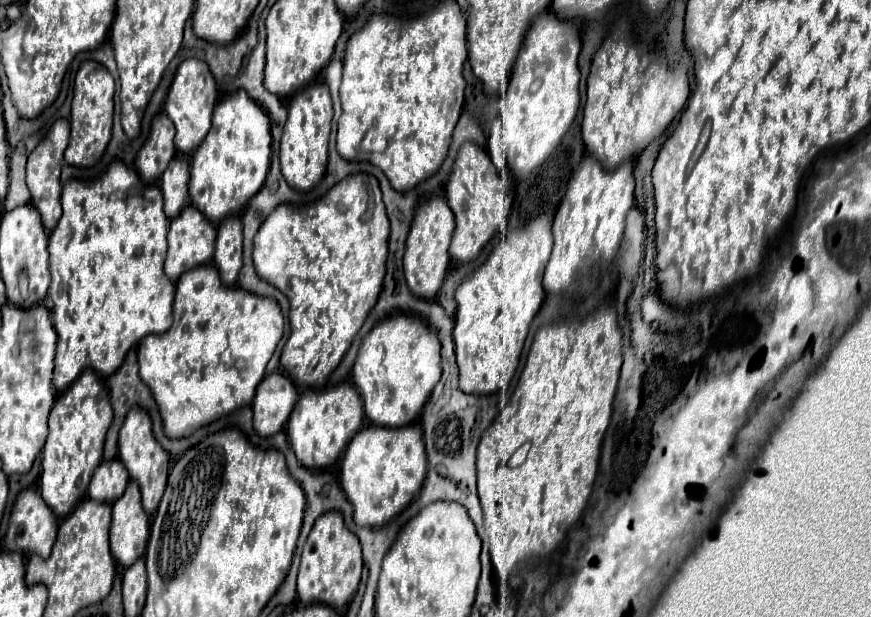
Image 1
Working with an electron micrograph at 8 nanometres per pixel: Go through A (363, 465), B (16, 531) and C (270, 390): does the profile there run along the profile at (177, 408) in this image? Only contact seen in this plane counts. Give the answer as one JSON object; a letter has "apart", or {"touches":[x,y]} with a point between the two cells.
{"A":"apart","B":"apart","C":{"touches":[256,389]}}

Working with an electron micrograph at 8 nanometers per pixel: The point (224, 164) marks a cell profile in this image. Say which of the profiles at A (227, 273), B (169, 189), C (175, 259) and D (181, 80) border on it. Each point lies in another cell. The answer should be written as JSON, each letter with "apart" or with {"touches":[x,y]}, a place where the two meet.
{"A":{"touches":[227,216]},"B":{"touches":[190,168]},"C":{"touches":[203,214]},"D":{"touches":[209,128]}}

